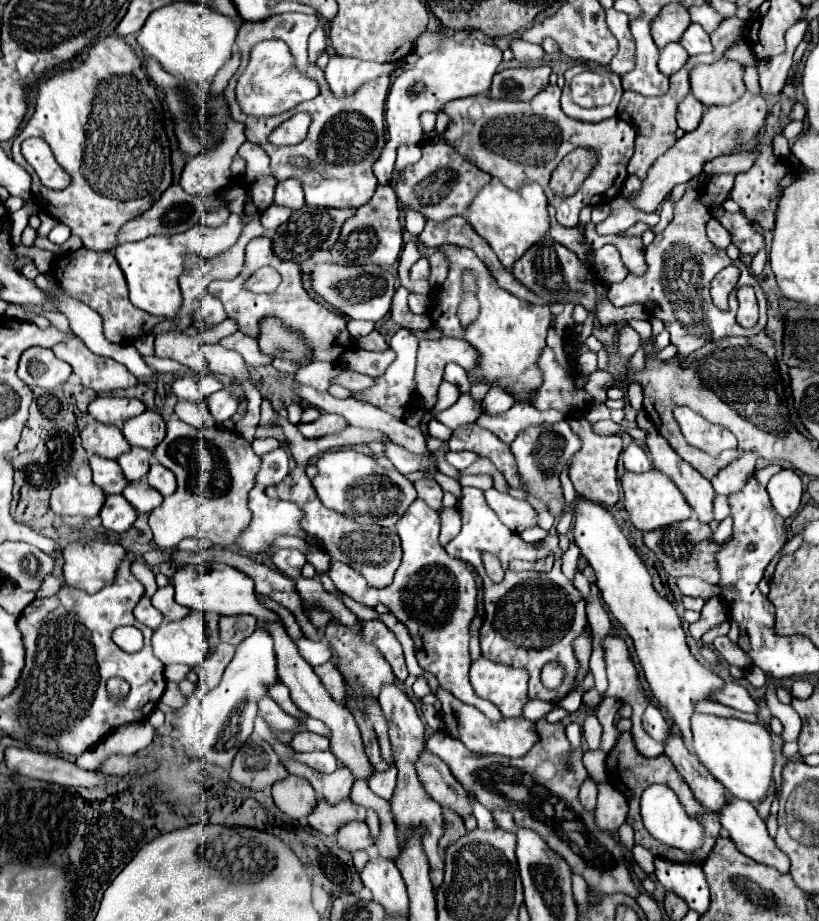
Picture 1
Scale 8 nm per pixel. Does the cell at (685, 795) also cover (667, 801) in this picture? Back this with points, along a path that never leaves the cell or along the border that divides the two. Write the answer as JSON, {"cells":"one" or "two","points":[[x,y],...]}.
{"cells":"two","points":[[640,804],[642,793],[648,788],[648,785],[667,785],[677,794],[689,816],[694,816],[697,820],[700,820],[704,824],[705,830]]}

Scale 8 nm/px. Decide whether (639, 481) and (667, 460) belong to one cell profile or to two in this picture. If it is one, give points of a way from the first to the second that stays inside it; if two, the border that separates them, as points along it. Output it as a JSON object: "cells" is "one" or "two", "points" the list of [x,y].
{"cells":"two","points":[[654,467],[655,470],[664,472],[673,480],[675,486],[679,488],[683,496],[689,501],[693,514]]}

